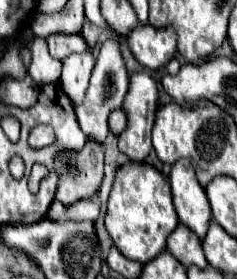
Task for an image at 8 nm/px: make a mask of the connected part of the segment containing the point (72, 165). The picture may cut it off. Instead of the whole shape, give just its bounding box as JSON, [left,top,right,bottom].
[55,139,105,205]

